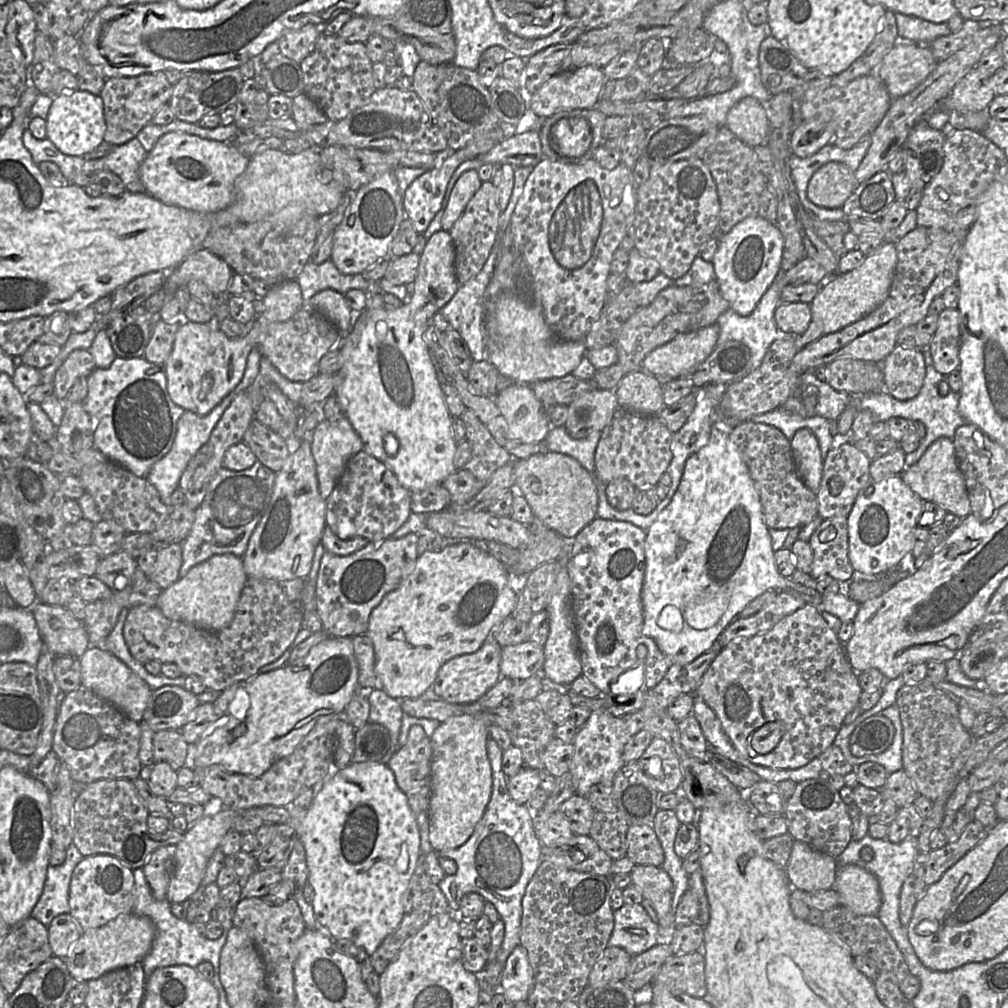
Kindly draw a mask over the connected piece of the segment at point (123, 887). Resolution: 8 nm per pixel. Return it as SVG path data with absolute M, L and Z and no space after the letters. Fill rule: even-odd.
M107 854L84 857L74 868L69 886L69 914L82 930L98 928L121 914L132 913L133 870Z

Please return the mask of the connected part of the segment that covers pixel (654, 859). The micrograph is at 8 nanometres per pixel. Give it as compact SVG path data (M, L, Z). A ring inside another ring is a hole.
M630 825L626 839L626 856L635 865L662 866L664 852L652 825Z

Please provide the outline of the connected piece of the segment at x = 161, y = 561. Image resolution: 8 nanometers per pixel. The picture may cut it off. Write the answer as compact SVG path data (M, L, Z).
M173 543L162 548L158 551L154 570L147 578L158 584L162 590L167 589L180 578L182 562L182 543Z

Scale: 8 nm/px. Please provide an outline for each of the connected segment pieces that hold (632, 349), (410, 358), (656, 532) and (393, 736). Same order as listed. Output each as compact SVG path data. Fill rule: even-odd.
M716 280L701 286L669 286L661 290L647 306L639 307L623 324L615 346L618 362L626 373L642 370L645 356L652 350L673 340L677 335L695 331L715 323L718 317L729 308L722 296Z
M440 229L428 240L420 255L418 272L413 283L413 293L408 301L397 308L368 309L355 315L350 333L361 318L364 328L359 342L340 369L340 384L334 394L340 402L354 430L363 442L363 450L381 461L396 476L399 483L409 491L422 491L442 482L456 472L453 463L458 443L452 435L451 421L441 385L430 358L423 334L433 322L433 316L442 309L456 293L459 283L455 272L455 247L449 231ZM393 434L399 442L398 452L389 456L384 450L384 436Z
M714 424L711 428L709 442L687 459L676 493L668 506L657 516L656 520L652 523L646 533L647 536L644 543L646 572L641 591L644 617L642 634L646 637L652 638L657 643L663 654L672 661L672 664L688 664L702 654L708 652L727 626L732 623L734 619L738 618L741 611L750 602L766 591L773 590L787 592L797 598L803 599L806 604L820 609L823 598L816 588L796 584L791 580L791 578L786 578L779 573L776 566L774 551L772 549L769 528L765 523L759 494L755 489L749 470L744 463L738 448L730 440L729 433L717 429Z
M378 687L371 690L369 695L369 721L379 723L387 728L390 734L390 748L381 760L387 764L397 748L397 736L400 734L403 711L401 701L404 699L394 699Z

